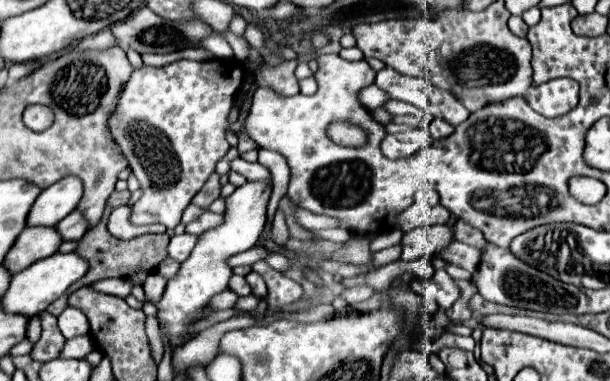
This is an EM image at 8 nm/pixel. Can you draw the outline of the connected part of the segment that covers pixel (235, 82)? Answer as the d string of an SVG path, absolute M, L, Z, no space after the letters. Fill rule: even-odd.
M180 60L162 68L142 66L134 70L128 84L120 94L120 102L108 120L110 132L118 146L122 148L134 176L140 182L142 198L132 206L134 224L154 224L160 222L168 230L180 224L184 208L192 202L196 192L204 186L208 176L214 172L218 160L224 158L230 144L226 142L228 114L234 106L238 88L242 86L246 66L240 60Z

